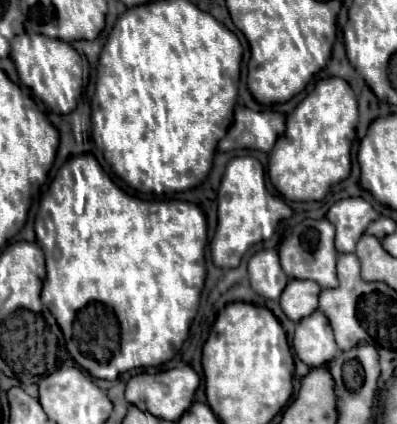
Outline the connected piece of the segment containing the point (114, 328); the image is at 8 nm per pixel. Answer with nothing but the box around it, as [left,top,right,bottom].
[35,154,207,380]

